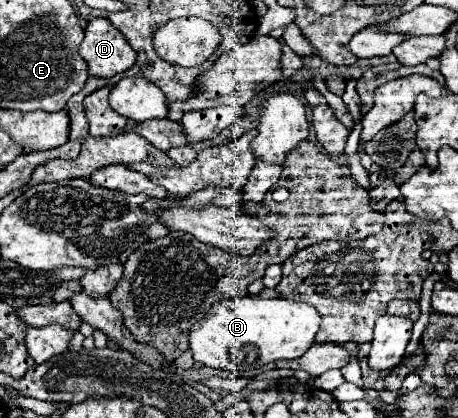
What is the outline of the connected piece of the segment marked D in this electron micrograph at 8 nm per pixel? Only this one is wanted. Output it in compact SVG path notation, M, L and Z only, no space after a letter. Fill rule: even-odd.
M94 19L84 31L86 37L80 43L80 55L88 63L90 75L110 79L134 65L136 51L108 19Z

